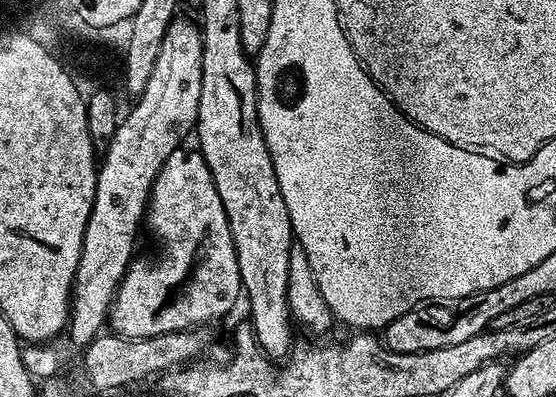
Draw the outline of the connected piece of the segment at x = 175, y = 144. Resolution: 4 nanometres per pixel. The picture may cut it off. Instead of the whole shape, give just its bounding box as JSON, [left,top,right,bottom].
[20,17,202,381]

